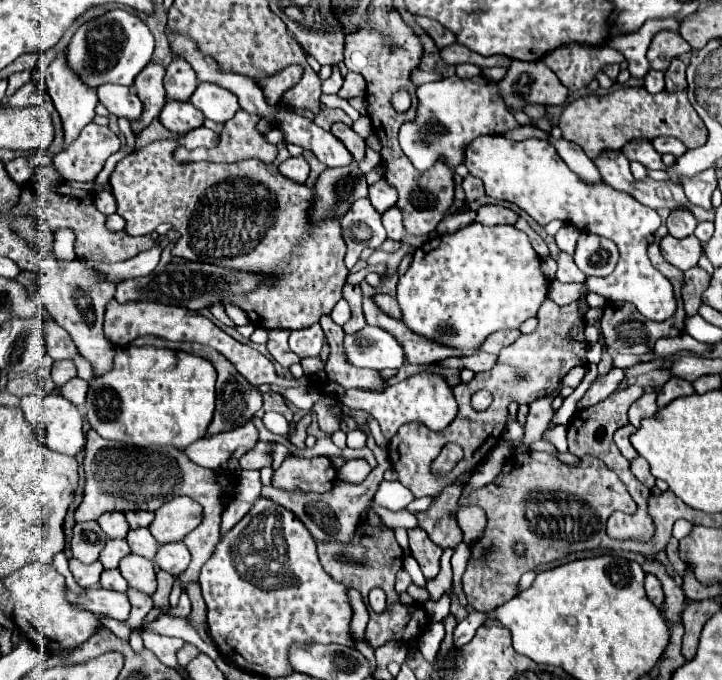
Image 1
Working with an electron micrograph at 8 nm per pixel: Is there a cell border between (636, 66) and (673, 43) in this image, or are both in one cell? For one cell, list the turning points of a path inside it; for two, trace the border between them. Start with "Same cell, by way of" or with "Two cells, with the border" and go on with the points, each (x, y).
Two cells, with the border (650, 69), (649, 67), (647, 67), (646, 54), (649, 45), (653, 40), (653, 37), (659, 31), (664, 30), (679, 33)

